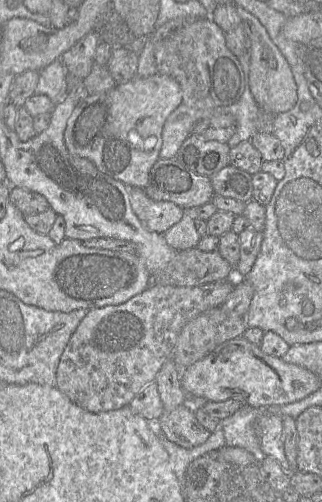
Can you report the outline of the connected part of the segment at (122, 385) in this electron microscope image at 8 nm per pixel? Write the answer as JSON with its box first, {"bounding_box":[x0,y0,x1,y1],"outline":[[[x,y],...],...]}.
{"bounding_box":[57,279,235,413],"outline":[[[227,279],[196,287],[152,283],[128,301],[89,309],[68,341],[57,366],[57,388],[79,407],[93,413],[117,410],[130,404],[146,385],[155,382],[163,364],[172,356],[183,327],[199,314],[221,306],[235,286]]]}

